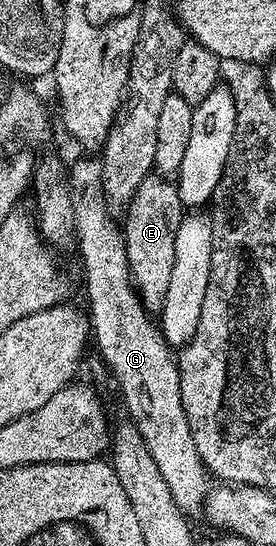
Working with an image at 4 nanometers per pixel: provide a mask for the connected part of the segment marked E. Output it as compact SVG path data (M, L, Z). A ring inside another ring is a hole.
M151 174L140 182L140 190L125 209L126 257L130 267L130 281L138 291L147 313L161 313L168 281L172 279L172 258L176 250L176 230L184 215L178 189L167 177Z

